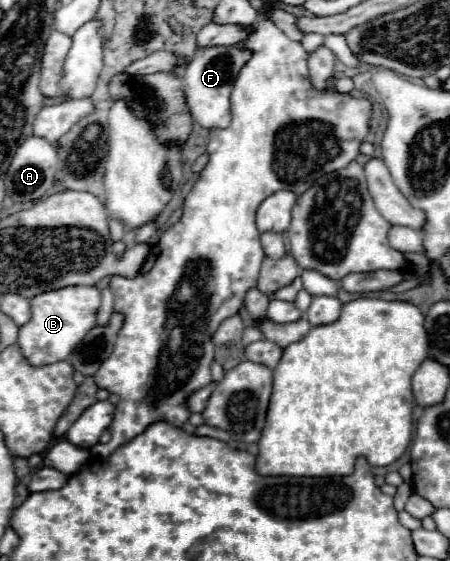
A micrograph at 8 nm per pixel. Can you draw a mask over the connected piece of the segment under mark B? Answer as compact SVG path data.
M67 286L59 292L43 292L31 300L33 316L19 330L17 344L31 364L53 364L55 360L67 360L83 336L95 326L95 316L101 304L101 292L95 286Z

